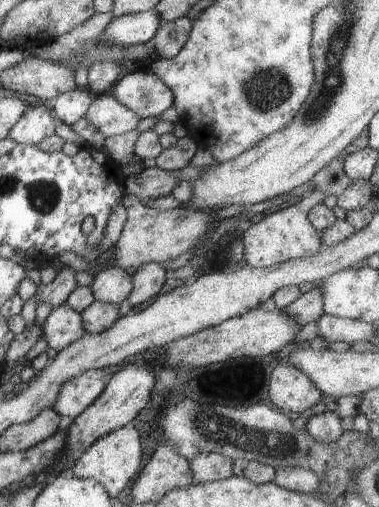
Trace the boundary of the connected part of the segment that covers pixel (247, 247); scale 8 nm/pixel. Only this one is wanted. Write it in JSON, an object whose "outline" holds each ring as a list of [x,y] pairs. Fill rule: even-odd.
{"outline":[[[311,189],[304,198],[291,206],[271,213],[243,233],[245,259],[252,268],[266,268],[289,260],[316,256],[323,250],[322,231],[316,230],[308,218],[311,208],[321,204],[327,197],[321,190]]]}

